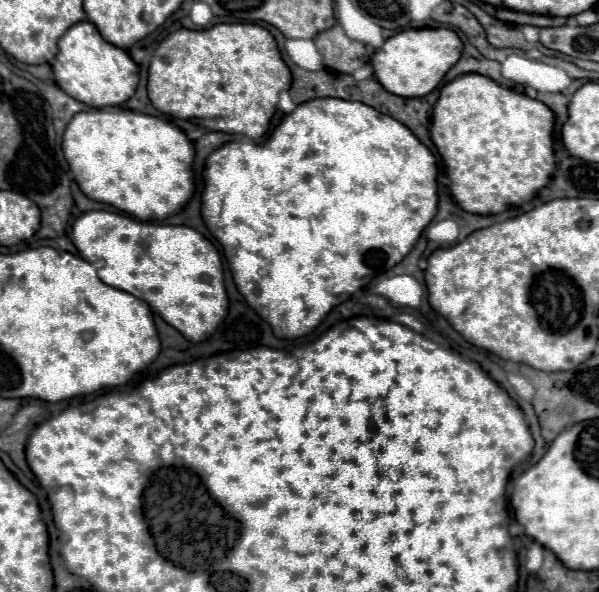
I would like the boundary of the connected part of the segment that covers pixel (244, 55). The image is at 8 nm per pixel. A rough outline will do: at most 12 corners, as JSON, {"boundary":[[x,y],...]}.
{"boundary":[[254,23],[180,29],[148,97],[210,131],[260,139],[292,85]]}

